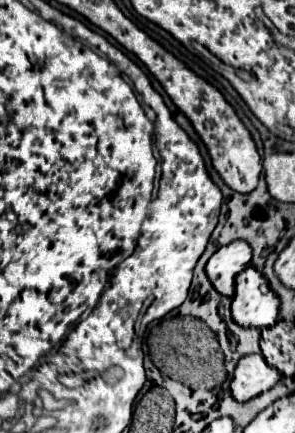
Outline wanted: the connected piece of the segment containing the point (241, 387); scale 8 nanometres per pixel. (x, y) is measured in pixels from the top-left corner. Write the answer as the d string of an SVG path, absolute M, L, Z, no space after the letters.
M251 354L239 360L229 382L229 394L237 402L247 402L261 392L267 392L277 380L277 370L271 368L261 354Z

